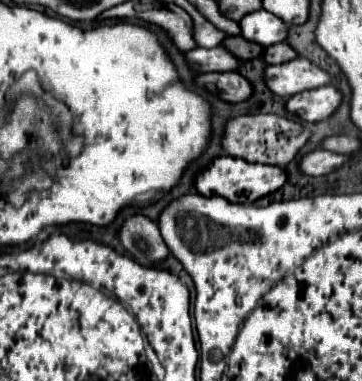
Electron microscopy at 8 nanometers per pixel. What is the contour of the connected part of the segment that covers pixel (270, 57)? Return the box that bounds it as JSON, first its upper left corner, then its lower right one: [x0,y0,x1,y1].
[263,43,297,65]

